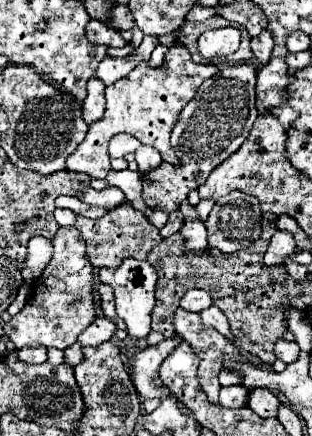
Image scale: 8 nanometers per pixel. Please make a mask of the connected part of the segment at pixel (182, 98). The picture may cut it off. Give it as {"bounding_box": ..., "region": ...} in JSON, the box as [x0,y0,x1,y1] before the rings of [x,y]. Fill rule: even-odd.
{"bounding_box":[66,48,218,178],"region":[[[186,48],[168,50],[162,66],[148,66],[148,62],[140,62],[126,78],[116,80],[106,88],[106,112],[98,122],[90,124],[84,142],[80,142],[76,152],[66,160],[66,168],[74,172],[86,172],[92,178],[106,178],[110,172],[108,142],[120,132],[134,134],[140,142],[156,148],[162,154],[164,162],[178,166],[178,158],[170,146],[170,132],[174,128],[178,112],[184,108],[184,104],[188,104],[188,100],[194,98],[198,86],[216,72],[218,68],[192,62]]]}

